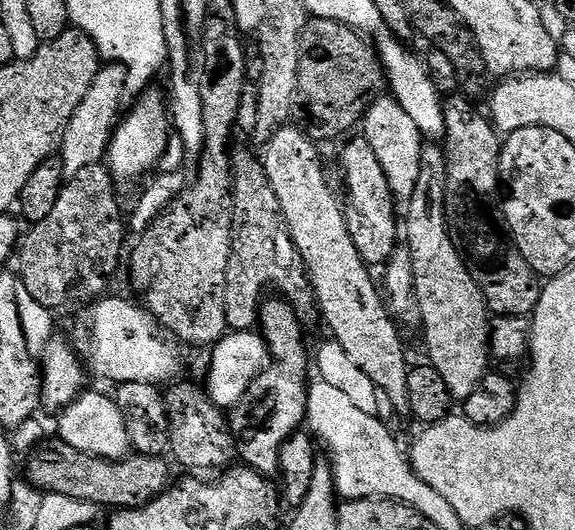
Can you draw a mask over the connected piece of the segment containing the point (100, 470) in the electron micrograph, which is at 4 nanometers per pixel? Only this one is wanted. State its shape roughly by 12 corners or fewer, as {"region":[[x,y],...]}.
{"region":[[61,437],[25,478],[100,509],[142,507],[172,482],[165,458],[101,459]]}

